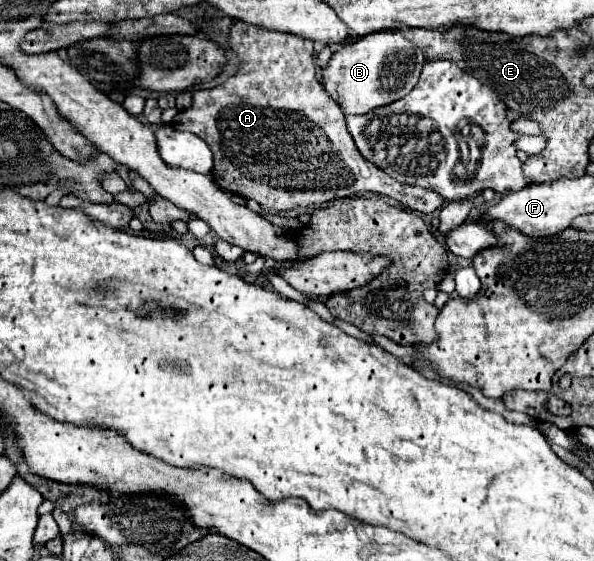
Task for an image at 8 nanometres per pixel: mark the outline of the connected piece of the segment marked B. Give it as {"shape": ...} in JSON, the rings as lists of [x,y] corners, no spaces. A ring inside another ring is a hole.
{"shape":[[[379,32],[333,50],[329,64],[321,68],[321,82],[325,92],[343,108],[345,114],[367,114],[409,94],[419,80],[423,64],[425,58],[421,50],[399,32]]]}

